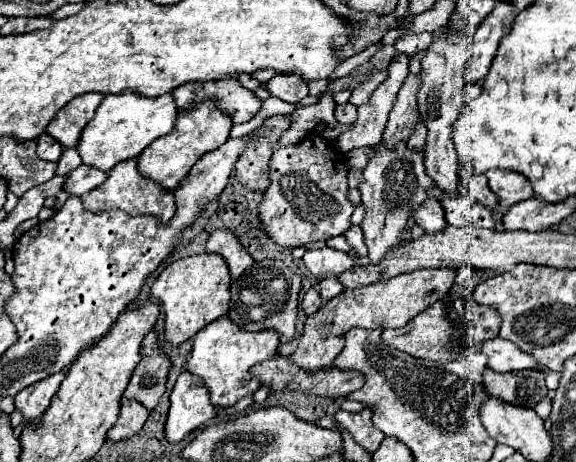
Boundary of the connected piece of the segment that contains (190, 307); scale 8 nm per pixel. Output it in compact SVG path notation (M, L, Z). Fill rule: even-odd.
M195 254L181 260L171 262L159 278L151 286L151 296L163 306L165 310L165 338L169 344L179 346L191 336L195 336L201 328L225 316L229 312L229 268L225 260L217 254Z

